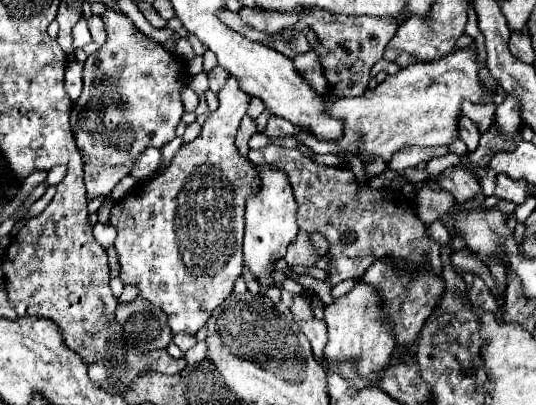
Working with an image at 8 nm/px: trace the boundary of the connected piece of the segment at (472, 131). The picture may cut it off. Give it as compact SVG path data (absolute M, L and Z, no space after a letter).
M461 116L461 124L459 124L459 138L461 138L461 140L467 144L469 152L477 150L481 134L479 134L477 126L475 126L475 124L473 124L473 122L471 122L467 116Z

